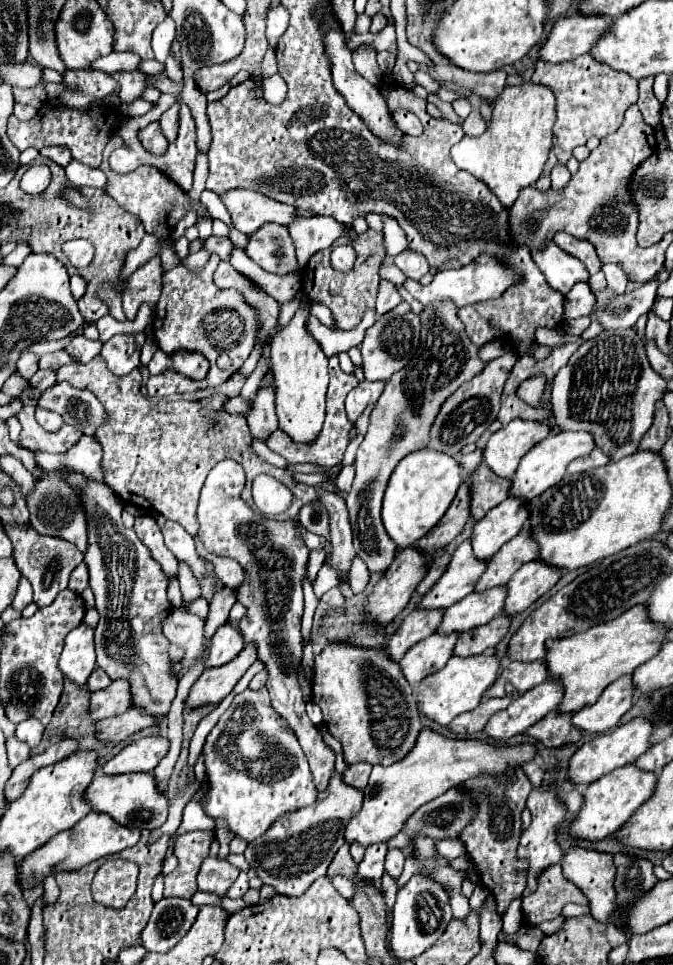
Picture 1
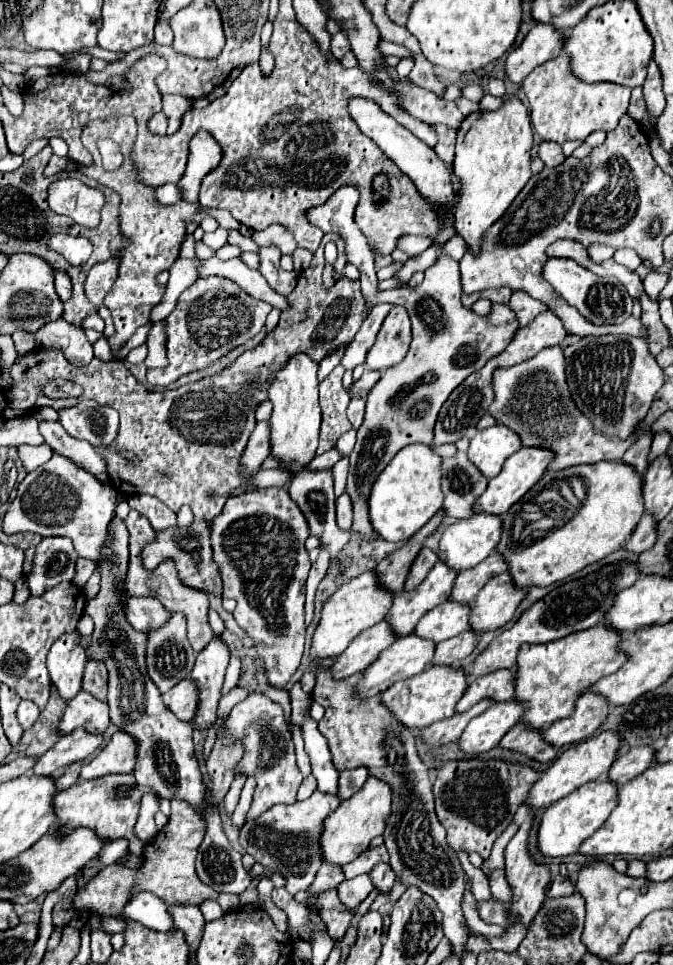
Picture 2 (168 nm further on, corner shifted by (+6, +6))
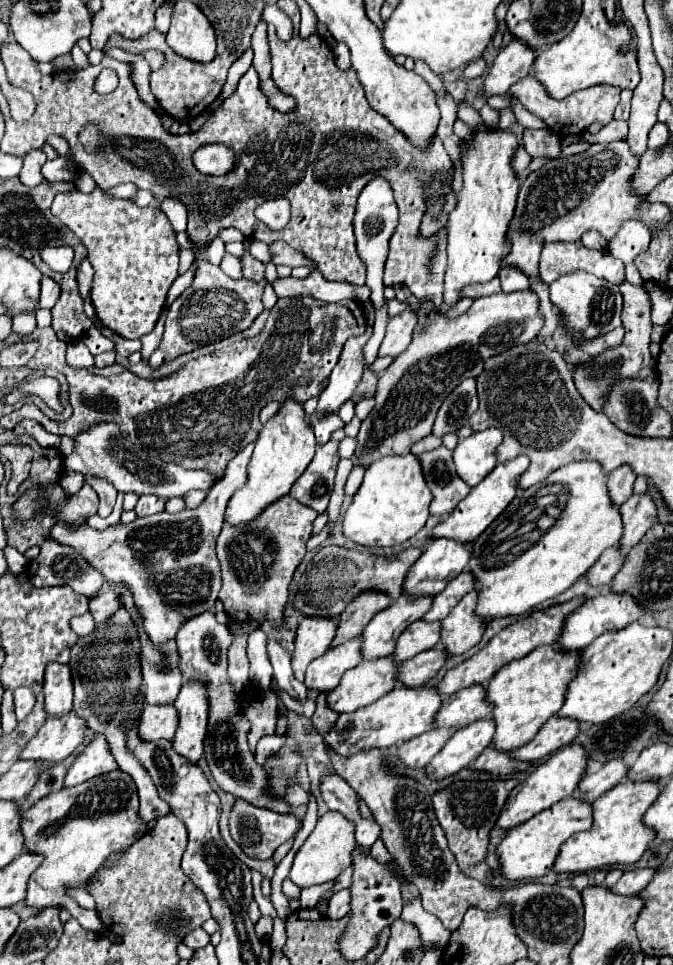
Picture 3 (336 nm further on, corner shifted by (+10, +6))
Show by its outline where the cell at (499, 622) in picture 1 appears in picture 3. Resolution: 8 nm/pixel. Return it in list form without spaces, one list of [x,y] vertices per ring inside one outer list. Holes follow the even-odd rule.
[[[439,647],[423,651],[423,653],[415,655],[413,659],[407,659],[401,663],[397,681],[407,687],[421,687],[423,683],[427,683],[429,679],[433,679],[437,675],[437,671],[443,667],[445,659],[447,659],[447,655]]]

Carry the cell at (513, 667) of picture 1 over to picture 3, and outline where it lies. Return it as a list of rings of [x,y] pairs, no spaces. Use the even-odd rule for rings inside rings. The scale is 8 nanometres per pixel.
[[[471,685],[443,699],[433,725],[463,729],[479,719],[491,719],[491,707],[485,703],[485,689],[481,685]]]

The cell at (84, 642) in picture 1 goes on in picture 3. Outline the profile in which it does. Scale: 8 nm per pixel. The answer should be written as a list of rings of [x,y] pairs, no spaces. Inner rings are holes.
[[[49,663],[43,683],[45,713],[51,717],[61,717],[73,707],[73,679],[69,665]]]

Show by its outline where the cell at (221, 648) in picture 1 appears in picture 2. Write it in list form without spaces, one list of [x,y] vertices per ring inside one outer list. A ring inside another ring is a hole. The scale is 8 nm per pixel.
[[[221,637],[211,639],[197,655],[191,677],[199,685],[199,709],[193,717],[193,723],[199,729],[207,729],[217,717],[217,705],[221,697],[219,689],[223,685],[225,669],[229,665],[229,655],[231,651]]]

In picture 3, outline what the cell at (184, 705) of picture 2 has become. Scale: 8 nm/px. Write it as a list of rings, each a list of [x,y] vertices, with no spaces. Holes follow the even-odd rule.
[[[145,705],[137,735],[141,741],[159,741],[159,739],[173,739],[177,727],[177,711],[173,705]]]

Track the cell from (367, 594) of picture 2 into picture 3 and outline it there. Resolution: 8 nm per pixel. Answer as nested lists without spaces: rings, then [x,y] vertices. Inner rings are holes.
[[[307,617],[301,619],[295,631],[295,649],[291,655],[293,673],[303,681],[307,665],[323,655],[331,647],[331,639],[335,637],[337,621],[323,617]]]

